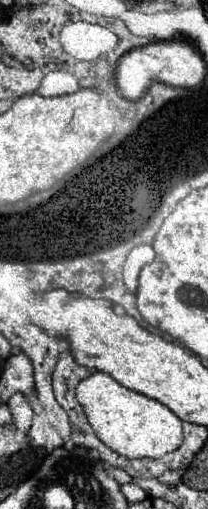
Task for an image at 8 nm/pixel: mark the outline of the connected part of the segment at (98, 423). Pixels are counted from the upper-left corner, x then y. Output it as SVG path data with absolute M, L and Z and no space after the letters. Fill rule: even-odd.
M96 371L88 379L80 381L76 387L76 399L84 407L88 423L92 425L98 439L128 459L160 459L162 455L178 449L182 443L182 421L166 405L126 389L108 373Z

